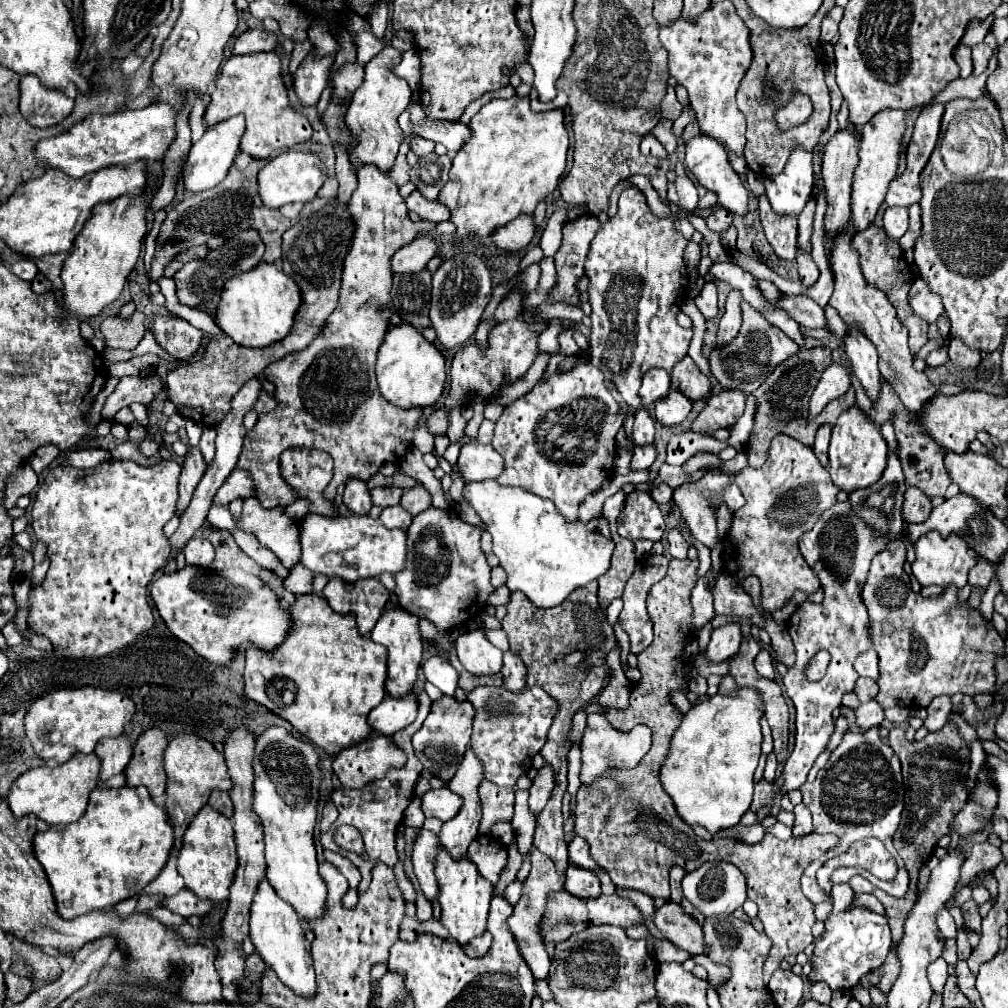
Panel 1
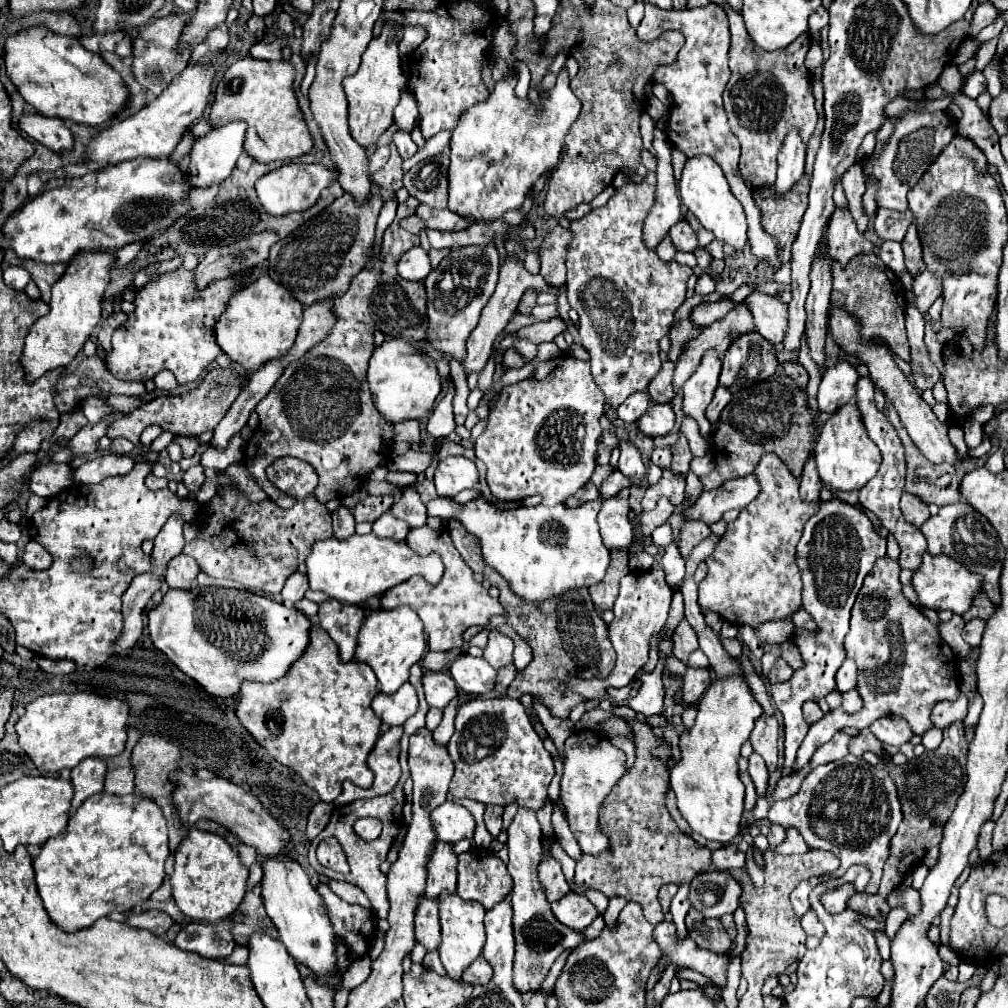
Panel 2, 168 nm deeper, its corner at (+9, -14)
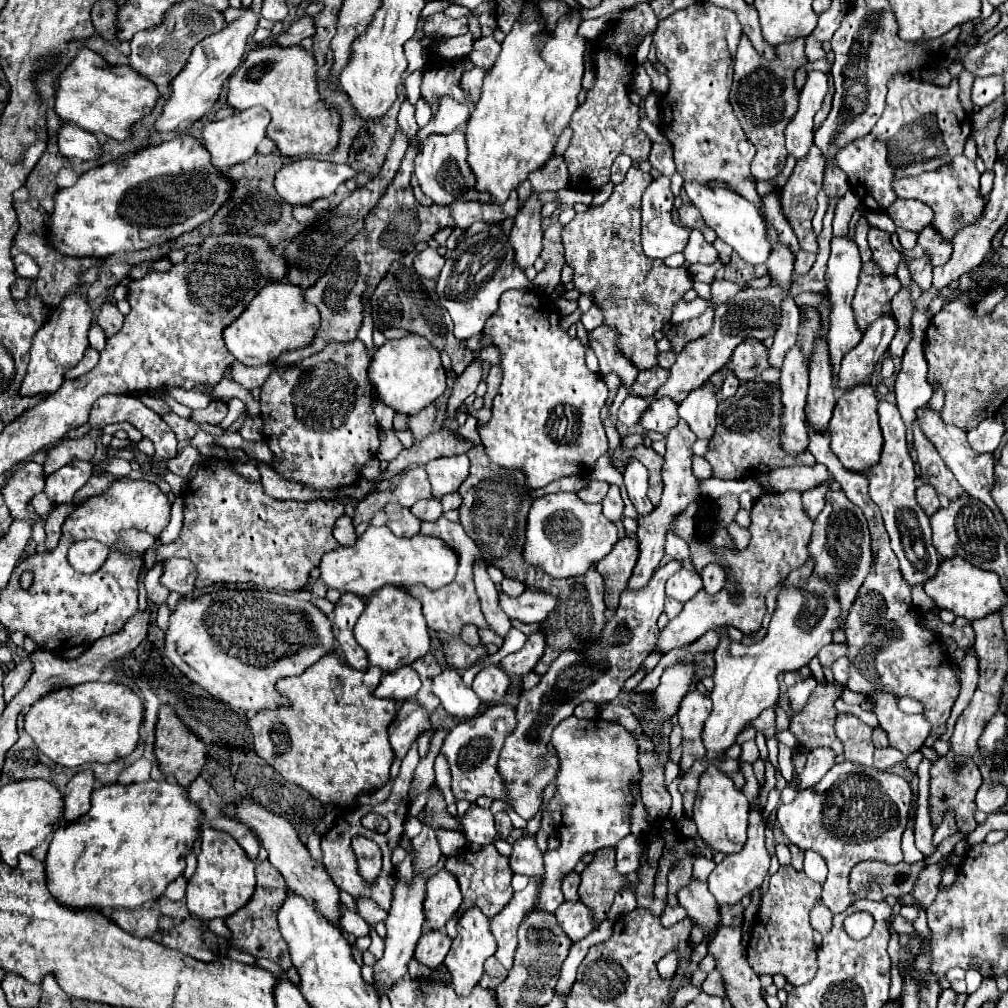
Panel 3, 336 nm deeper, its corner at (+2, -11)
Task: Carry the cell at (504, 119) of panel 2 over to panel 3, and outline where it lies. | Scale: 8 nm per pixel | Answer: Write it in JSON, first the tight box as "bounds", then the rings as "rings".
{"bounds":[465,4,585,204],"rings":[[[527,4],[517,24],[513,24],[513,30],[503,40],[503,50],[483,82],[481,98],[475,104],[465,128],[469,148],[467,162],[475,176],[475,190],[489,192],[499,204],[507,202],[509,192],[517,190],[517,186],[527,180],[529,172],[539,170],[553,156],[557,138],[563,134],[573,112],[579,108],[577,96],[581,90],[585,52],[585,38],[577,34],[579,20],[579,12],[573,10],[573,16],[565,16],[561,22],[557,22],[555,32],[543,34],[541,14],[537,14],[537,8]]]}

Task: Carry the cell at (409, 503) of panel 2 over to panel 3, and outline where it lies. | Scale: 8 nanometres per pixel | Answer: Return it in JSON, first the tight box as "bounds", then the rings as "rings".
{"bounds":[411,500,443,522],"rings":[[[419,500],[411,506],[411,512],[423,522],[433,522],[443,514],[441,504],[437,504],[437,500]]]}

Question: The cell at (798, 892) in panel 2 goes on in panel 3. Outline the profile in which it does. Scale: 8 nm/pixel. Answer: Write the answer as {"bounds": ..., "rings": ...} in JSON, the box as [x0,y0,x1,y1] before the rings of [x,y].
{"bounds":[777,762,911,914],"rings":[[[843,762],[843,764],[835,764],[815,786],[799,790],[799,794],[791,804],[783,804],[777,810],[777,822],[783,834],[791,840],[791,844],[797,844],[803,850],[815,850],[827,860],[829,874],[823,884],[821,898],[831,908],[833,914],[839,914],[853,902],[853,894],[849,888],[849,874],[853,866],[865,860],[879,860],[885,864],[899,864],[903,860],[901,836],[907,826],[909,806],[911,806],[911,788],[907,780],[903,780],[897,774],[877,770],[873,766]]]}

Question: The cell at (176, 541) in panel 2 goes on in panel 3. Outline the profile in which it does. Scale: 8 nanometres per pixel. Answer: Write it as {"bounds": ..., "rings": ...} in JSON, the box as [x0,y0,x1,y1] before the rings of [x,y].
{"bounds":[145,562,169,604],"rings":[[[159,562],[155,564],[147,576],[145,576],[145,590],[147,590],[147,598],[153,602],[153,604],[163,604],[167,602],[167,596],[169,596],[169,590],[161,584],[161,572],[163,572],[163,564],[165,562]]]}

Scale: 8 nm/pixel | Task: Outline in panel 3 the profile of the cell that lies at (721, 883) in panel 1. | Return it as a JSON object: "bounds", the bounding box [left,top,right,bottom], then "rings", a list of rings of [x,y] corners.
{"bounds":[709,800,769,906],"rings":[[[759,800],[755,804],[755,810],[749,814],[749,838],[745,842],[745,848],[737,854],[727,856],[721,864],[715,866],[715,870],[709,874],[709,892],[715,896],[715,900],[723,906],[723,904],[737,904],[741,902],[743,896],[751,894],[755,888],[759,888],[769,872],[769,852],[765,848],[765,826],[761,822],[761,812],[759,812]]]}

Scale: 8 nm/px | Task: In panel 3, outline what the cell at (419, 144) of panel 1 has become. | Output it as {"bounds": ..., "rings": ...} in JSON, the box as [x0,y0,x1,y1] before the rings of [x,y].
{"bounds":[399,102,419,140],"rings":[[[403,102],[401,104],[401,110],[399,110],[399,126],[401,126],[401,132],[409,138],[409,140],[413,140],[415,136],[417,136],[417,130],[419,130],[419,126],[417,126],[417,122],[415,122],[415,108],[409,104],[409,102]]]}

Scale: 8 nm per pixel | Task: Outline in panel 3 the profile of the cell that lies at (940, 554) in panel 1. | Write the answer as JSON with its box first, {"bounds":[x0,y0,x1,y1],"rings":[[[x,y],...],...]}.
{"bounds":[925,556,1007,622],"rings":[[[961,556],[941,560],[935,576],[931,576],[925,582],[925,592],[939,608],[953,610],[955,616],[963,616],[969,622],[983,618],[991,612],[997,612],[1003,604],[1007,604],[1007,594],[1001,588],[999,576],[993,572],[981,570],[981,568],[969,564],[967,560],[961,560]]]}

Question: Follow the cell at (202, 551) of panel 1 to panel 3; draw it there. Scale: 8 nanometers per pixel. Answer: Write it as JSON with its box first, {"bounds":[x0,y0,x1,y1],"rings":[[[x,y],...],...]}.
{"bounds":[161,558,197,596],"rings":[[[171,558],[165,562],[161,584],[165,584],[169,590],[175,590],[181,596],[185,596],[185,594],[193,592],[195,580],[197,580],[197,568],[191,560]]]}

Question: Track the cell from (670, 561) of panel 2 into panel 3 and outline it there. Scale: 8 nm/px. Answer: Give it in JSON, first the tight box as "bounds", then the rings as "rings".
{"bounds":[665,570,703,602],"rings":[[[679,570],[667,580],[665,592],[667,592],[667,596],[671,596],[679,602],[687,602],[701,588],[703,588],[703,582],[701,582],[699,574],[689,572],[689,570]]]}

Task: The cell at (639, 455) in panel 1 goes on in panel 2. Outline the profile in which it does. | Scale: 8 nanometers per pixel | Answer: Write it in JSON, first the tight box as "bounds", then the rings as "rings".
{"bounds":[598,471,630,499],"rings":[[[614,471],[614,473],[610,473],[606,479],[604,479],[604,483],[600,485],[600,489],[598,489],[598,495],[600,495],[600,499],[606,499],[606,497],[614,497],[620,489],[624,489],[624,487],[630,487],[630,481],[624,477],[624,475],[620,475],[618,471]]]}

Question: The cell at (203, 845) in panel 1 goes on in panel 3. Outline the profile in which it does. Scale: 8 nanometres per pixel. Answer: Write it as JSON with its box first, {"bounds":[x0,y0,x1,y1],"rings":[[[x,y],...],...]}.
{"bounds":[187,828,255,922],"rings":[[[203,828],[201,852],[197,856],[197,870],[187,882],[187,908],[191,914],[209,922],[213,918],[227,918],[247,904],[255,890],[255,864],[245,850],[225,832]]]}

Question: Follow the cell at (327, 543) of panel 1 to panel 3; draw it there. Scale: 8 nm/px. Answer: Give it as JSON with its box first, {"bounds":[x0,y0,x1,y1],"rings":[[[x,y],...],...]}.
{"bounds":[319,502,457,596],"rings":[[[389,502],[385,506],[385,514],[389,516],[387,526],[381,528],[369,526],[365,534],[357,538],[355,546],[339,546],[321,558],[319,570],[321,570],[321,580],[327,584],[327,588],[335,588],[339,592],[351,592],[357,596],[371,596],[373,592],[381,590],[387,584],[399,588],[425,584],[431,590],[439,590],[455,580],[457,554],[443,540],[419,534],[421,520],[413,516],[411,510],[401,506],[399,502]]]}

